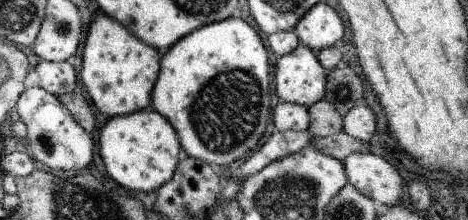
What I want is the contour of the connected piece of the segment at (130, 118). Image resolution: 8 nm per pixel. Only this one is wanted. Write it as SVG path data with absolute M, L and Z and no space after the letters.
M151 107L112 117L100 131L100 157L106 173L116 183L136 192L156 192L168 183L178 167L180 149L182 145L172 124Z

